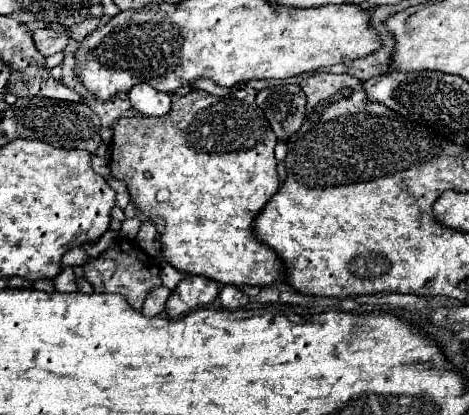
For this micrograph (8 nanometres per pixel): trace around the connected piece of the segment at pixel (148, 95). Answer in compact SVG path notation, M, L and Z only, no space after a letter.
M139 84L139 86L131 88L129 100L131 100L131 106L137 112L141 112L143 116L159 118L159 116L165 116L171 108L171 96L157 92L149 84Z

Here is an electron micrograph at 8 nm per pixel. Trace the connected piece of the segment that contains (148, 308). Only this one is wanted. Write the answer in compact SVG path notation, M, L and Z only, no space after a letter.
M157 286L155 290L151 290L151 292L147 294L141 312L143 312L145 316L159 316L159 314L163 312L163 308L165 308L165 302L167 302L169 294L171 294L169 288Z

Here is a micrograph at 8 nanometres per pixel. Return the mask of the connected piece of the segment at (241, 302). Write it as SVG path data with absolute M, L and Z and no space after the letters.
M223 286L221 292L219 292L219 298L221 298L221 304L227 308L227 310L235 310L235 308L241 308L249 302L249 298L241 292L239 286Z

